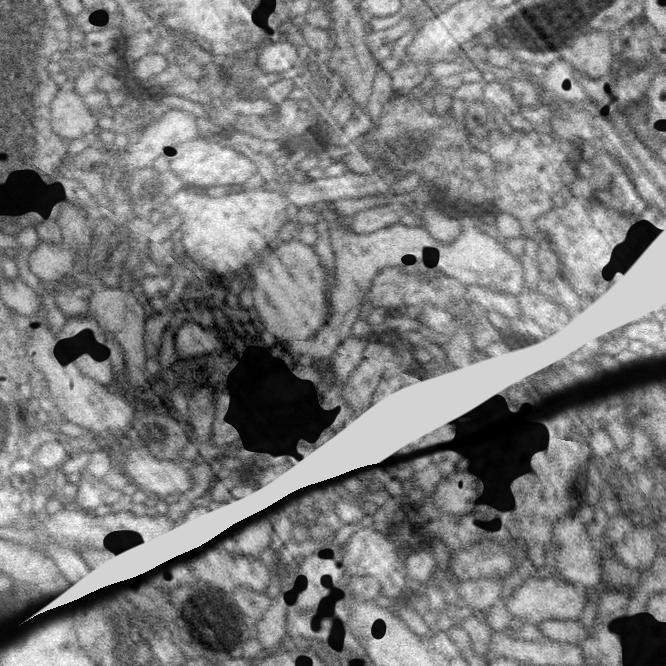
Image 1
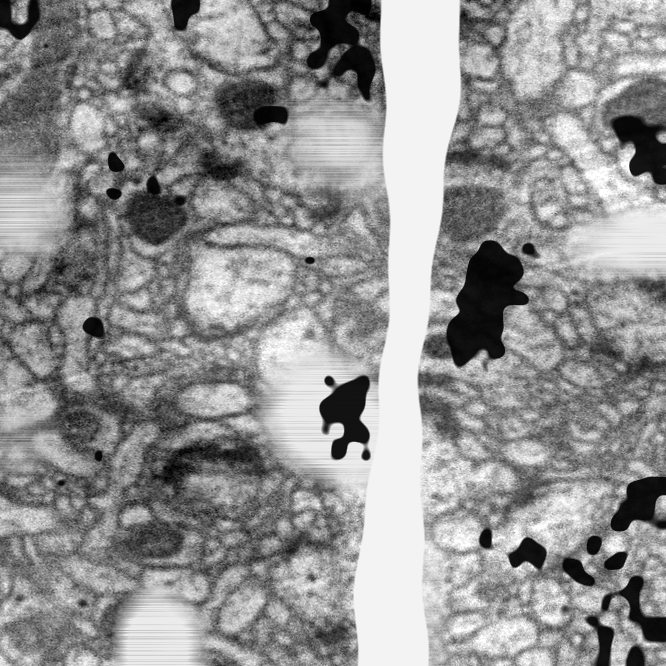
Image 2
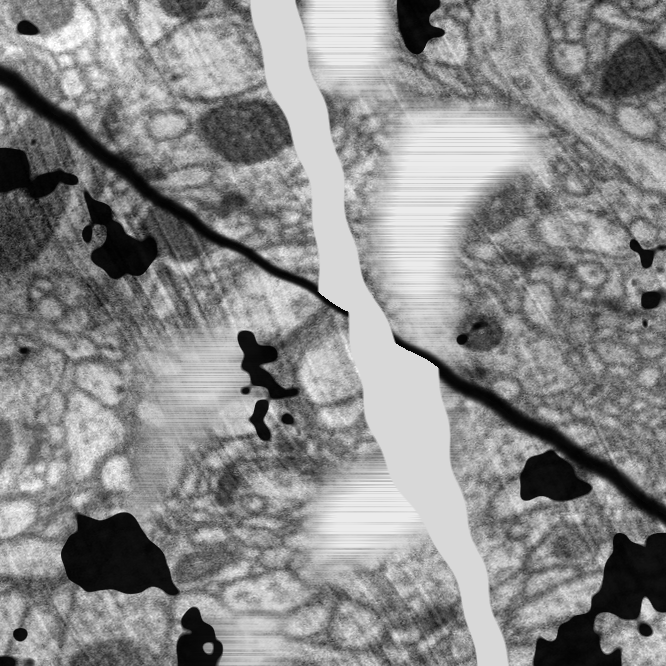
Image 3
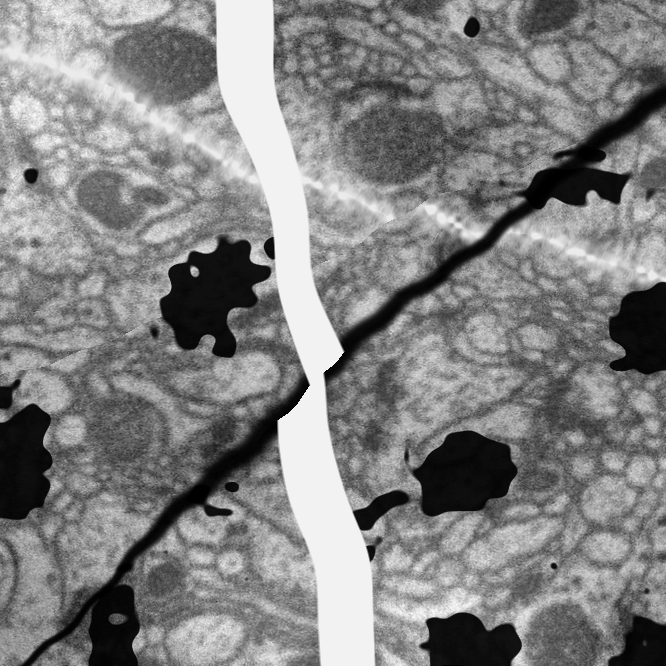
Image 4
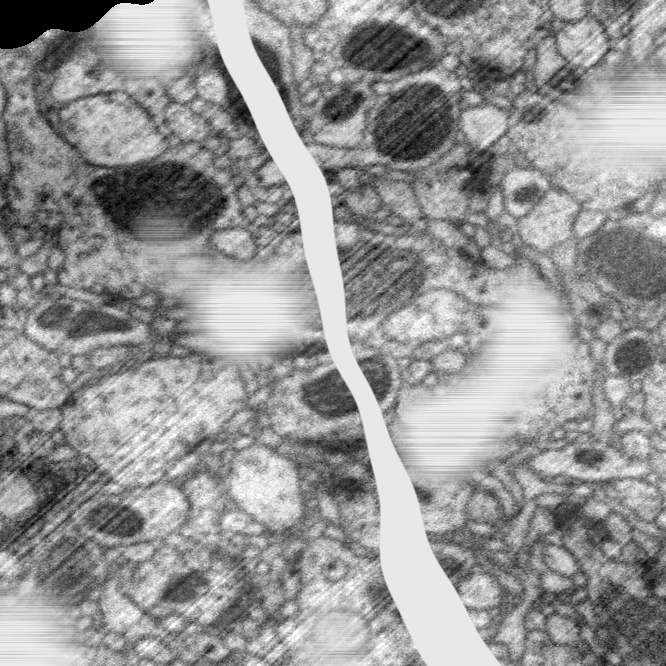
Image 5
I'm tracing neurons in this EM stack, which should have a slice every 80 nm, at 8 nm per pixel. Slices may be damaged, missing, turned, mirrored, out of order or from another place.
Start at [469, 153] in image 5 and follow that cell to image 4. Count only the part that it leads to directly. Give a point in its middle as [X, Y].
[449, 65]

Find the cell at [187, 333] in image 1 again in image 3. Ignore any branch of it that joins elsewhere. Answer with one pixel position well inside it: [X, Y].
[164, 367]

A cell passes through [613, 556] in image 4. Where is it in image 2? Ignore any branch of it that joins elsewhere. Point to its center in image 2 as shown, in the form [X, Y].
[539, 661]

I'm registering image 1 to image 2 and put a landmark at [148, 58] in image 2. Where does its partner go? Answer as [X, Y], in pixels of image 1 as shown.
[116, 36]

